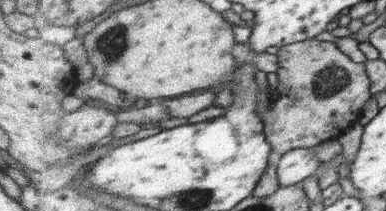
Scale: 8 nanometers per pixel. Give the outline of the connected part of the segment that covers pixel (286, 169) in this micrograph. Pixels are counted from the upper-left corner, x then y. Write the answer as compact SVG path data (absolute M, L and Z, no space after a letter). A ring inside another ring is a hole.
M298 148L281 155L277 169L281 187L299 184L322 168L320 159L310 148Z

